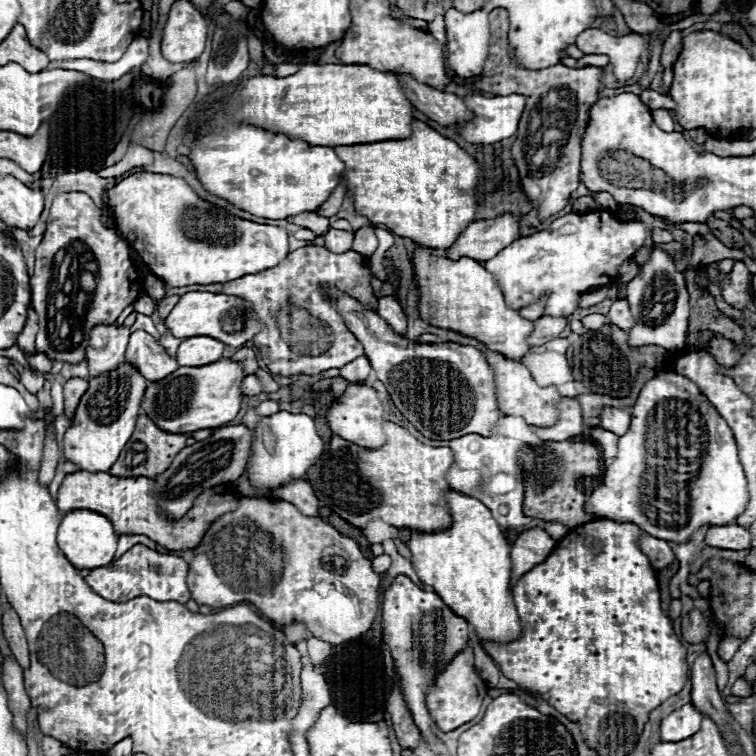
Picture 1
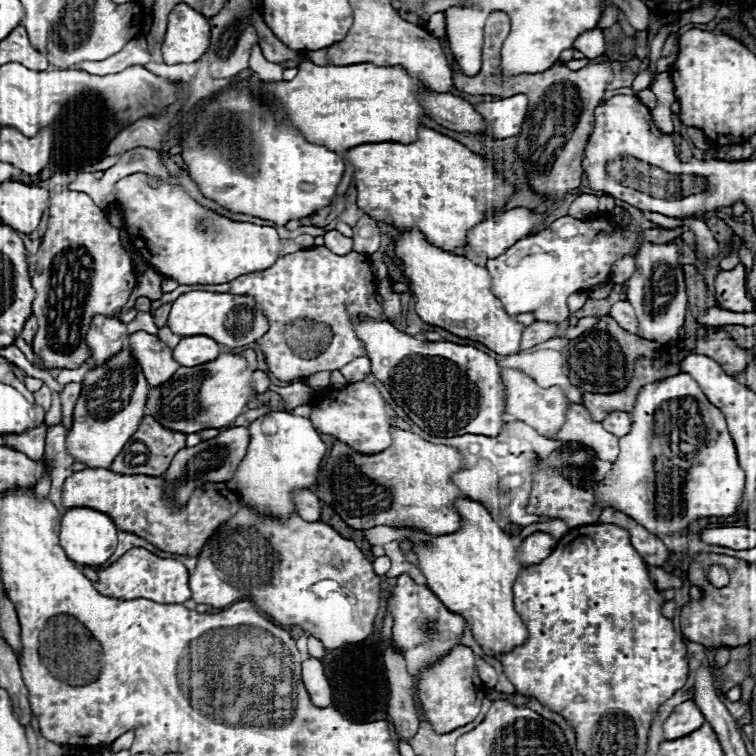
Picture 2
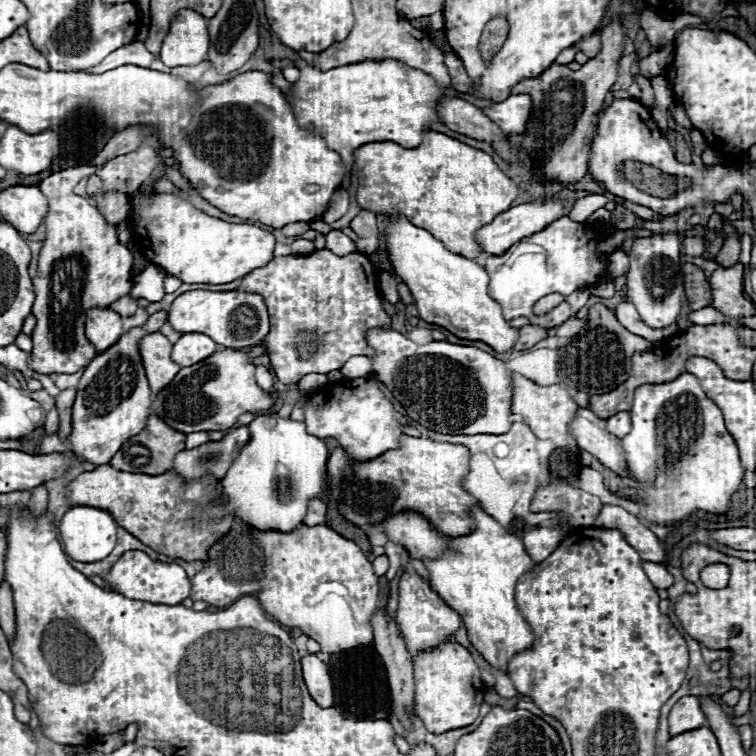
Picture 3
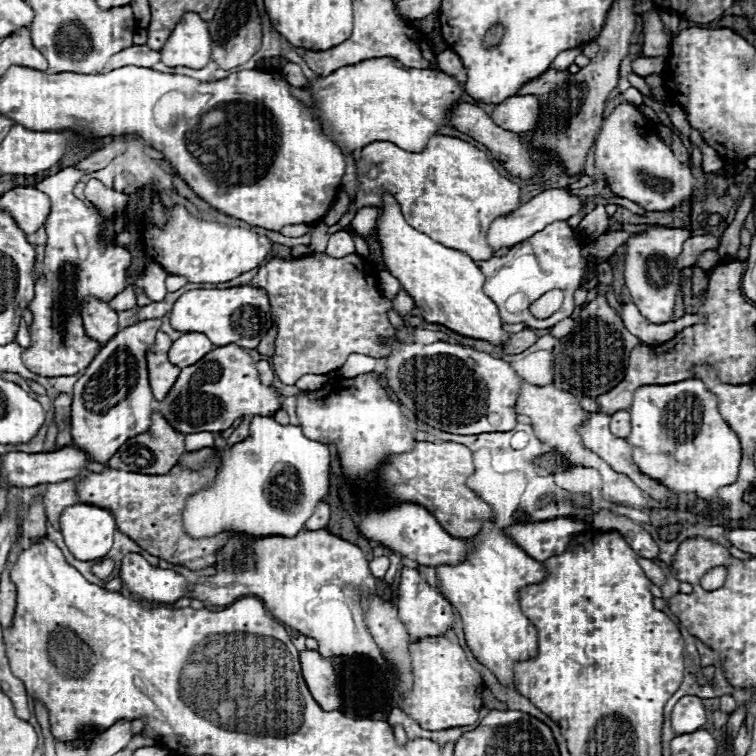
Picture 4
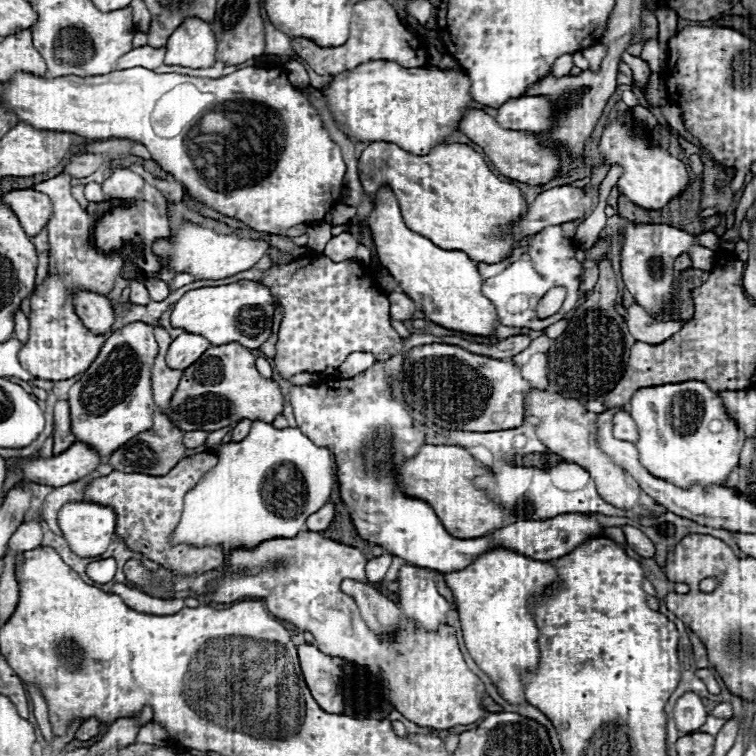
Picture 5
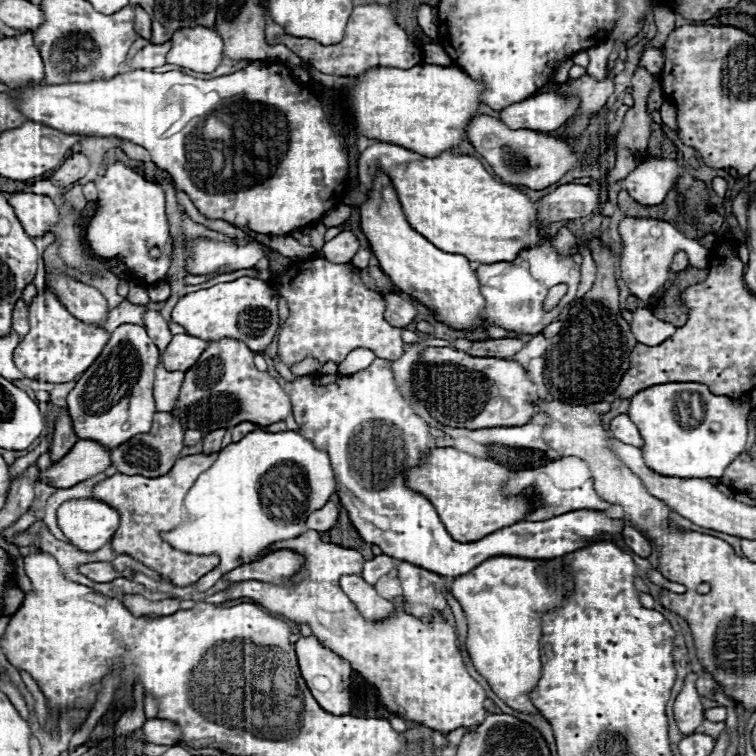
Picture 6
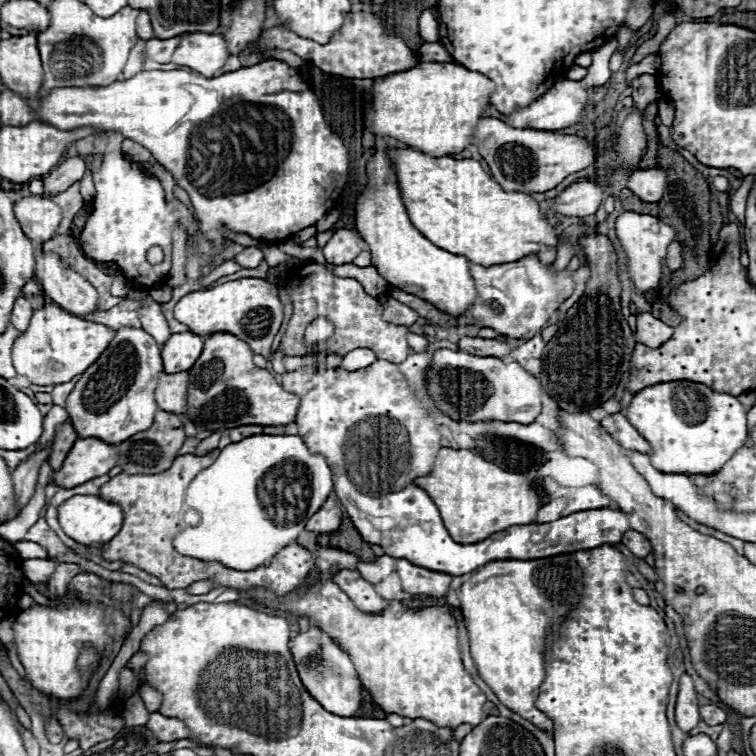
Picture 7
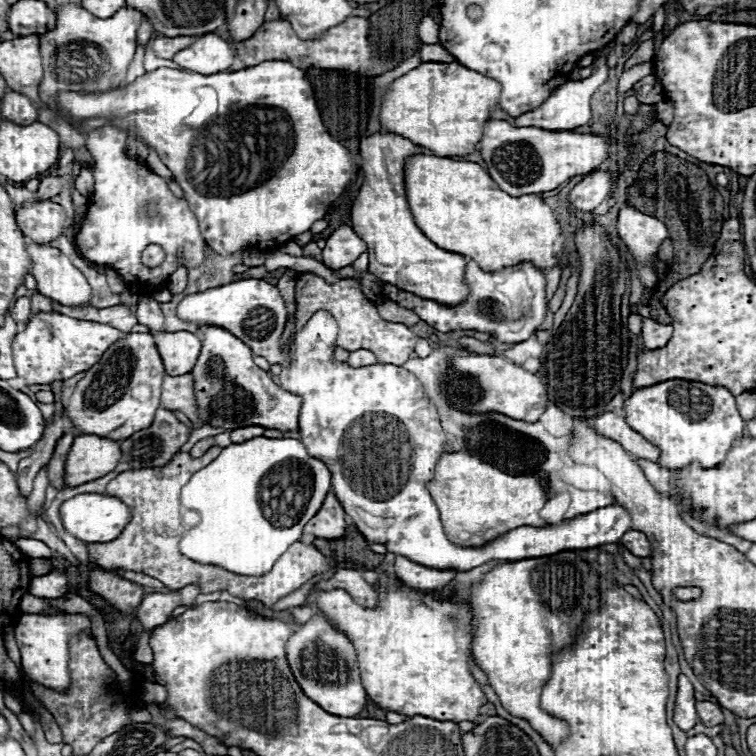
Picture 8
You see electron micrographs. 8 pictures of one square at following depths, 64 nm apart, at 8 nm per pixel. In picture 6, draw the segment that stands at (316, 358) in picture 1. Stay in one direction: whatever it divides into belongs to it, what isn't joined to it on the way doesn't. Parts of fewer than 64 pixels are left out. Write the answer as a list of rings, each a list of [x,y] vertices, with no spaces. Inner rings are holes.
[[[312,258],[312,260],[296,262],[296,264],[292,264],[292,268],[282,272],[274,280],[274,288],[280,292],[280,296],[286,298],[286,302],[290,306],[290,316],[282,324],[280,340],[278,340],[278,354],[286,366],[304,360],[306,356],[318,358],[322,364],[328,360],[342,362],[346,358],[346,354],[352,352],[354,348],[370,348],[376,354],[376,358],[384,358],[390,362],[398,360],[404,354],[402,330],[396,326],[390,326],[384,320],[386,302],[384,302],[382,294],[368,290],[362,284],[360,276],[352,274],[348,270],[348,264],[346,266],[344,264],[332,264],[326,258]]]

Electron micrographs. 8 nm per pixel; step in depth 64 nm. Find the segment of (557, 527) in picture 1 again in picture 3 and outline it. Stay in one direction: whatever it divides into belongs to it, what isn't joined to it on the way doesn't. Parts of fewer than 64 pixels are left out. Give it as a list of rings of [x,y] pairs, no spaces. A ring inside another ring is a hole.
[[[474,508],[476,530],[468,536],[450,538],[450,550],[438,560],[426,560],[430,586],[454,608],[466,626],[468,640],[480,656],[494,668],[506,672],[508,660],[532,648],[530,624],[516,608],[514,588],[518,578],[534,570],[536,562],[526,554],[521,535],[510,534],[482,508]]]

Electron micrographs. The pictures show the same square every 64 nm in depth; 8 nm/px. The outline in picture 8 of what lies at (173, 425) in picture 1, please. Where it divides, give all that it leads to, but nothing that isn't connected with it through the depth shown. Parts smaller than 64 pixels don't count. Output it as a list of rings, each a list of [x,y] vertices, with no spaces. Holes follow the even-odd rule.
[[[200,326],[202,352],[190,372],[196,384],[196,400],[200,416],[210,426],[236,430],[244,426],[276,428],[280,432],[298,430],[302,398],[276,386],[270,372],[260,370],[252,362],[252,352],[242,340],[220,326]]]

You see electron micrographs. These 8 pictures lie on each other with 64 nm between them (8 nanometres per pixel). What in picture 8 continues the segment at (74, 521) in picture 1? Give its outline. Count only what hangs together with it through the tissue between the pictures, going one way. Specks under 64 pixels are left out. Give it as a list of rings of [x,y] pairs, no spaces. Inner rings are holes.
[[[88,492],[66,500],[60,506],[60,518],[64,528],[82,542],[112,542],[122,534],[122,530],[130,522],[130,508],[114,496]]]

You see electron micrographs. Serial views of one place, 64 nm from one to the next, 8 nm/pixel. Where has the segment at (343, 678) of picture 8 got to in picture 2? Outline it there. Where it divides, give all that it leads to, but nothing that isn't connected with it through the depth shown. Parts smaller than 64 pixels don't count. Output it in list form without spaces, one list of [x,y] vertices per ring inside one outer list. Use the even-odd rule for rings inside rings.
[[[308,658],[302,662],[302,682],[314,706],[324,708],[332,704],[332,688],[328,678],[324,676],[324,668],[318,658]]]

